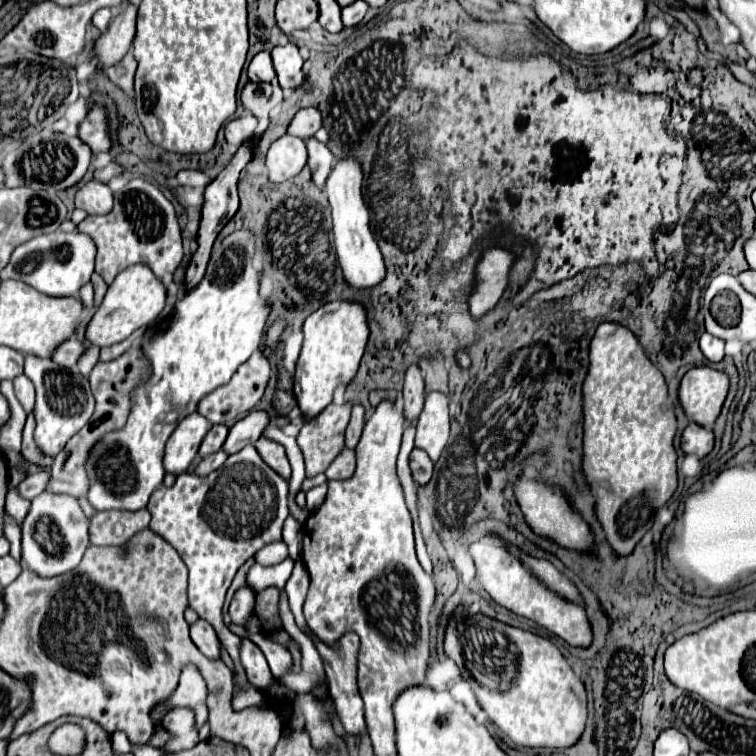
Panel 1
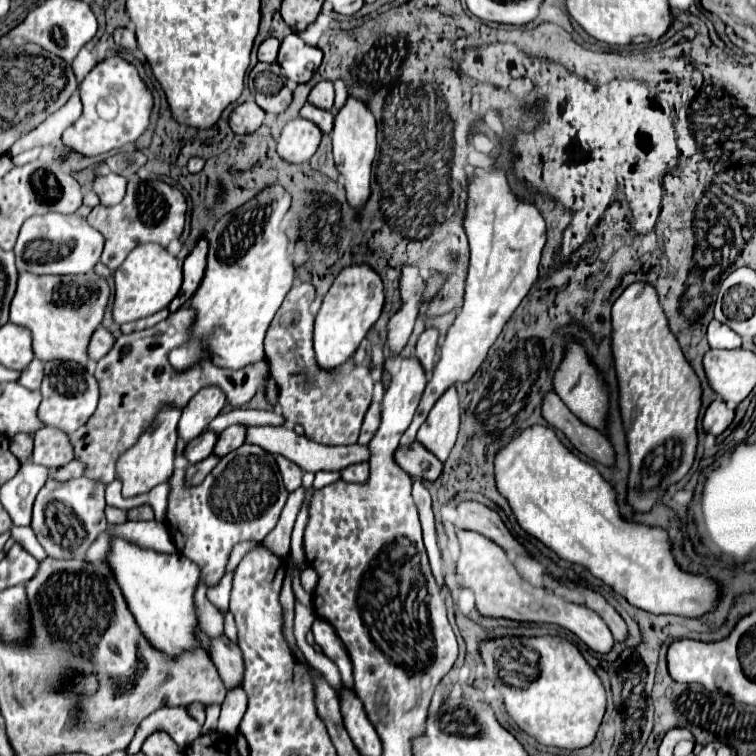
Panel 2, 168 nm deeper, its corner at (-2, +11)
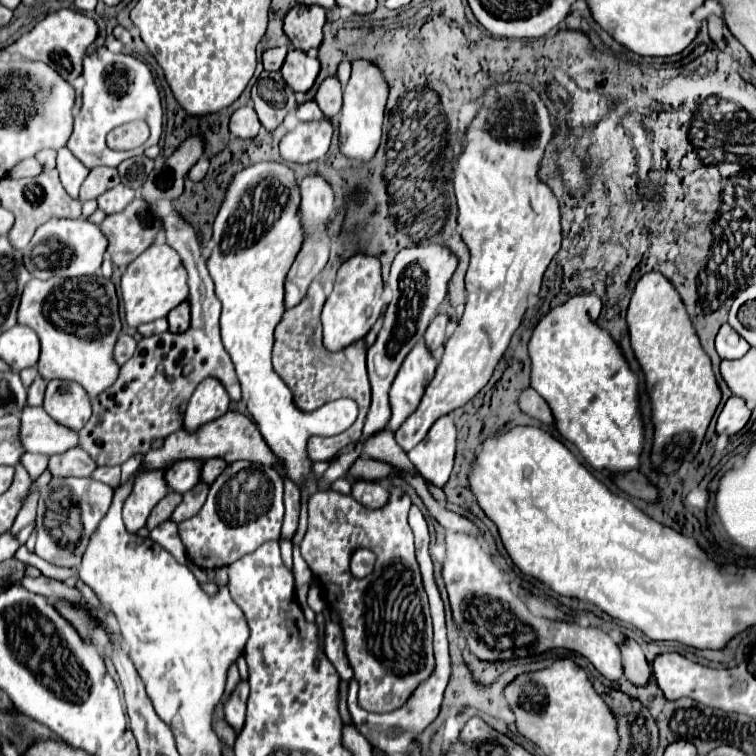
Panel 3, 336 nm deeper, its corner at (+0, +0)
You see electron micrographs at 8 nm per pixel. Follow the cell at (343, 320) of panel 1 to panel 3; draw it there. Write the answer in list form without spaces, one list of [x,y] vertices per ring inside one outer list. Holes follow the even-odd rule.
[[[368,255],[350,257],[338,269],[338,277],[334,283],[334,291],[324,303],[322,309],[322,343],[328,351],[336,353],[344,347],[360,341],[370,327],[376,323],[380,311],[384,307],[382,301],[382,277],[380,277],[380,261]]]

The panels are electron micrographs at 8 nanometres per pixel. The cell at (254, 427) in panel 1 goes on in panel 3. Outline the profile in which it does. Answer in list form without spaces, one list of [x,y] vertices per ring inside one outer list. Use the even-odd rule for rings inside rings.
[[[214,457],[214,459],[208,459],[208,461],[204,461],[204,465],[202,465],[202,473],[200,473],[200,479],[204,481],[204,483],[212,483],[222,471],[224,471],[224,467],[226,467],[226,461],[224,459],[220,459],[220,457]]]

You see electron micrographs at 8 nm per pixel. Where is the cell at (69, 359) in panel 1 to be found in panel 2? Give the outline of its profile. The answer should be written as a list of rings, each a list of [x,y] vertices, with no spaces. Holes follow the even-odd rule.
[[[98,328],[98,332],[94,332],[94,336],[92,336],[88,346],[89,362],[86,367],[90,374],[94,374],[98,358],[106,356],[106,352],[114,346],[114,342],[116,342],[116,338],[110,334],[110,330]]]

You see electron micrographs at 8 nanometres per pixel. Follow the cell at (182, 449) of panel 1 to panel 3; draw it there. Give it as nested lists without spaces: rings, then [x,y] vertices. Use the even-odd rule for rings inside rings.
[[[204,379],[196,391],[190,397],[186,417],[184,417],[184,429],[188,433],[202,427],[202,423],[208,423],[212,419],[218,419],[228,411],[228,393],[216,379]]]

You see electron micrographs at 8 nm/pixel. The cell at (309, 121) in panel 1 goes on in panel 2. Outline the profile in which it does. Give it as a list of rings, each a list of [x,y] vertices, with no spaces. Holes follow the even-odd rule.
[[[328,80],[318,82],[318,84],[312,88],[308,100],[310,100],[312,104],[318,104],[318,106],[326,108],[326,110],[332,110],[332,106],[334,106],[334,84],[328,82]]]

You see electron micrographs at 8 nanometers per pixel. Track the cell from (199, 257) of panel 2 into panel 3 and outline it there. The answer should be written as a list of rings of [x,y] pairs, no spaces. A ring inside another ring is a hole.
[[[190,301],[180,303],[180,307],[176,307],[172,313],[168,313],[168,323],[170,323],[172,333],[186,331],[190,325]]]

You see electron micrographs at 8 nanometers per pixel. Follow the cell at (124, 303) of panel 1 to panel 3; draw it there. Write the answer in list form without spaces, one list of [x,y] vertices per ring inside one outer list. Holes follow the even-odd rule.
[[[150,245],[142,255],[138,255],[122,275],[122,299],[126,309],[126,323],[138,327],[154,319],[166,317],[174,307],[188,299],[188,275],[178,257],[178,253],[168,245]]]

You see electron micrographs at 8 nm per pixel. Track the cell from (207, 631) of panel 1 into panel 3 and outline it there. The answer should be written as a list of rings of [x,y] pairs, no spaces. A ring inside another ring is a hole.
[[[240,679],[236,689],[224,701],[224,717],[226,721],[240,733],[246,717],[246,699],[248,699],[248,681]]]

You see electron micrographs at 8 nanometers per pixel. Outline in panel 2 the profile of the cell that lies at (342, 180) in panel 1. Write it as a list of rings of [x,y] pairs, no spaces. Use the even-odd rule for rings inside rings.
[[[348,96],[346,104],[334,116],[332,142],[334,142],[334,160],[338,172],[344,176],[348,202],[354,204],[354,208],[358,208],[358,204],[362,204],[362,200],[366,200],[366,196],[370,194],[370,172],[376,156],[376,132],[378,128],[372,110],[362,100]]]

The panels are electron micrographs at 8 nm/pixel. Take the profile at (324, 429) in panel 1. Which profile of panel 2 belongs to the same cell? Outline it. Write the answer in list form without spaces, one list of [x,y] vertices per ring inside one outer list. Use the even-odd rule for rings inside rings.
[[[304,282],[300,286],[294,286],[286,294],[268,328],[264,348],[266,360],[270,364],[270,374],[280,386],[278,404],[282,408],[284,420],[294,420],[294,424],[304,426],[308,440],[328,446],[356,444],[364,414],[372,402],[374,378],[366,364],[354,364],[352,358],[334,368],[334,372],[318,366],[312,346],[314,314],[310,312],[310,304],[314,298],[316,288],[312,284]]]

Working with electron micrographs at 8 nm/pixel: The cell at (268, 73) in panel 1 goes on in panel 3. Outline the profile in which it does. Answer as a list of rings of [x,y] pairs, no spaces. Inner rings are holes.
[[[276,47],[276,49],[266,49],[262,53],[262,63],[266,71],[278,71],[280,65],[284,63],[286,57],[286,47]]]

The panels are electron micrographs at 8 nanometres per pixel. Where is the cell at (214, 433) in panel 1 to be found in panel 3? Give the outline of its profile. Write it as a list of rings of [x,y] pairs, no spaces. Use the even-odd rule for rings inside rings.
[[[182,459],[180,463],[174,463],[166,471],[166,483],[176,493],[186,493],[200,481],[202,461],[200,459]]]

